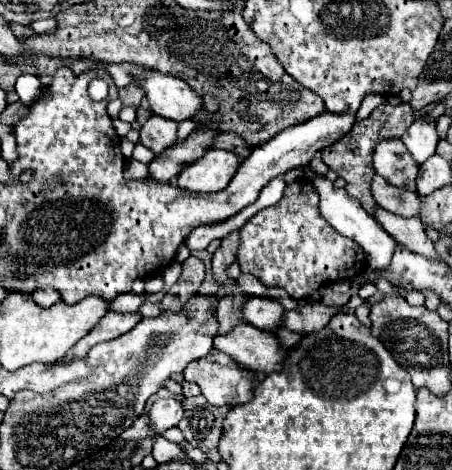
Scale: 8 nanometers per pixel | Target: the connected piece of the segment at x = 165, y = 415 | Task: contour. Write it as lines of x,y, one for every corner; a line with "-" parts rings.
166,398
166,400
156,400
154,406
150,408
150,420
152,420
152,430
162,434
168,428
176,426
184,416
182,402
176,398

